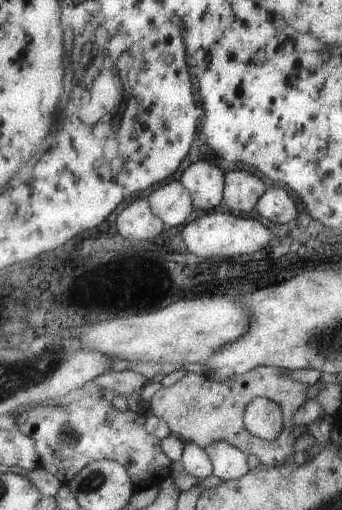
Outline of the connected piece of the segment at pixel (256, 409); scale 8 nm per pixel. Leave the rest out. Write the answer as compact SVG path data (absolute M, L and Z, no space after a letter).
M254 397L244 411L244 427L264 440L278 437L282 431L283 415L281 407L274 401L263 397Z

